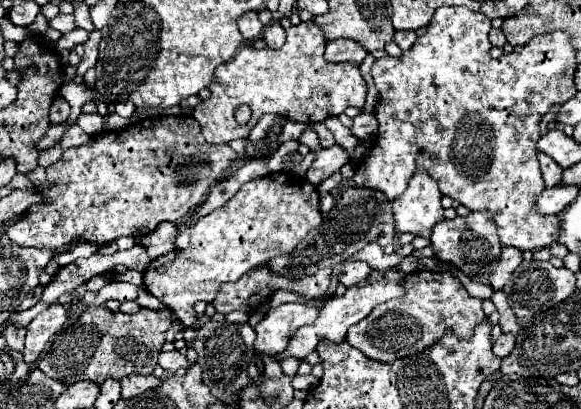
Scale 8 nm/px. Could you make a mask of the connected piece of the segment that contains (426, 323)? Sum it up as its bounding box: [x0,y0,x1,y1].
[347,271,485,363]

